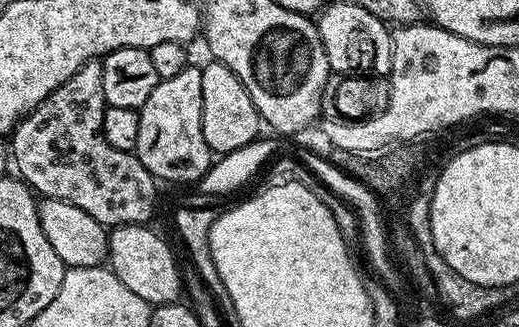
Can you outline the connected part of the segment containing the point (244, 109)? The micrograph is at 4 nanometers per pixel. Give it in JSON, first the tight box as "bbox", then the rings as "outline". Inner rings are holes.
{"bbox":[200,61,260,155],"outline":[[[210,61],[210,64],[202,67],[200,97],[202,98],[204,141],[208,141],[211,152],[227,155],[259,138],[260,120],[256,105],[252,105],[252,97],[248,97],[248,89],[244,89],[240,77],[236,77],[236,73],[228,69],[228,65]]]}

